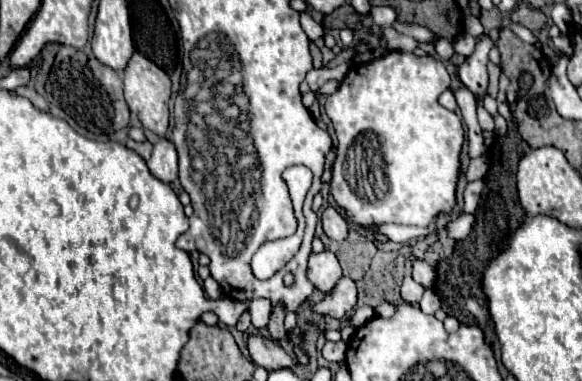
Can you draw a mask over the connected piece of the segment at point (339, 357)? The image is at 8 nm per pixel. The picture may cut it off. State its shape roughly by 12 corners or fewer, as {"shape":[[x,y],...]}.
{"shape":[[326,341],[322,357],[326,361],[344,361],[346,343]]}

